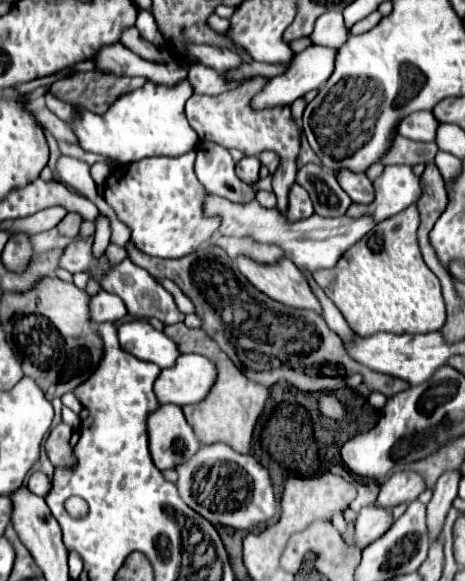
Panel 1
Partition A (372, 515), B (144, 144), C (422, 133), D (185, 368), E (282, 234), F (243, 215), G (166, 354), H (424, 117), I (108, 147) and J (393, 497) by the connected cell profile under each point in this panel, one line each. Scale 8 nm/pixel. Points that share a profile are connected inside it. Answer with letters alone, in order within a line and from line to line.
A
B I
C H
D
E F
G
J

